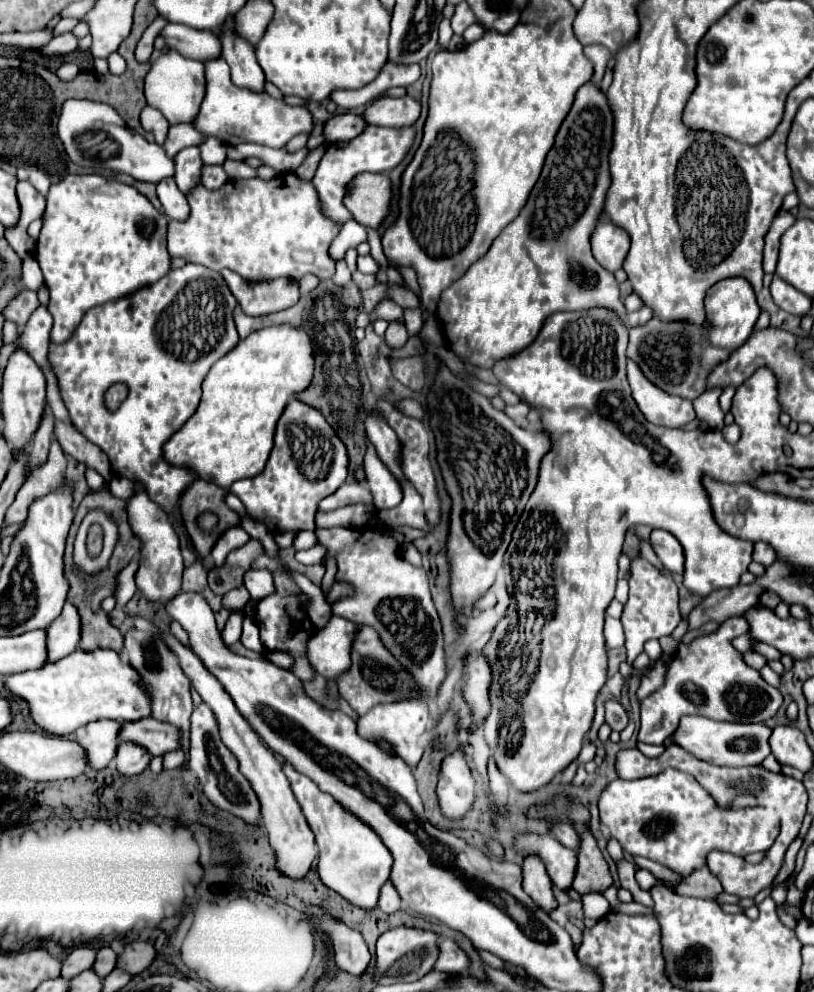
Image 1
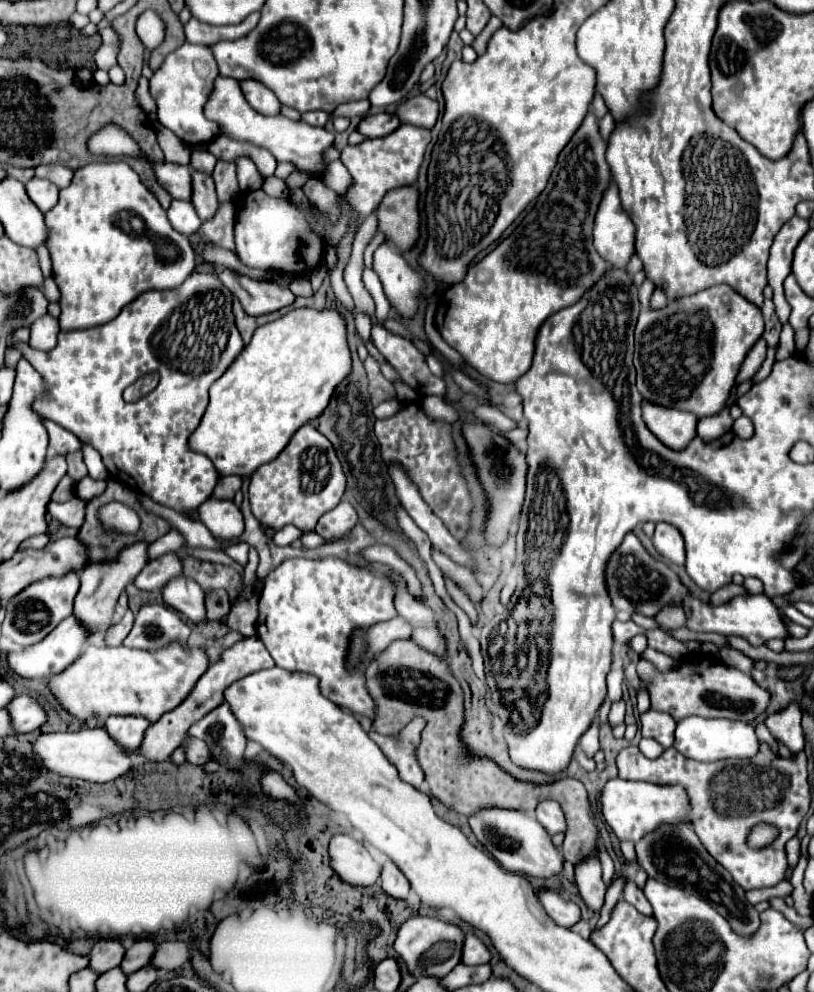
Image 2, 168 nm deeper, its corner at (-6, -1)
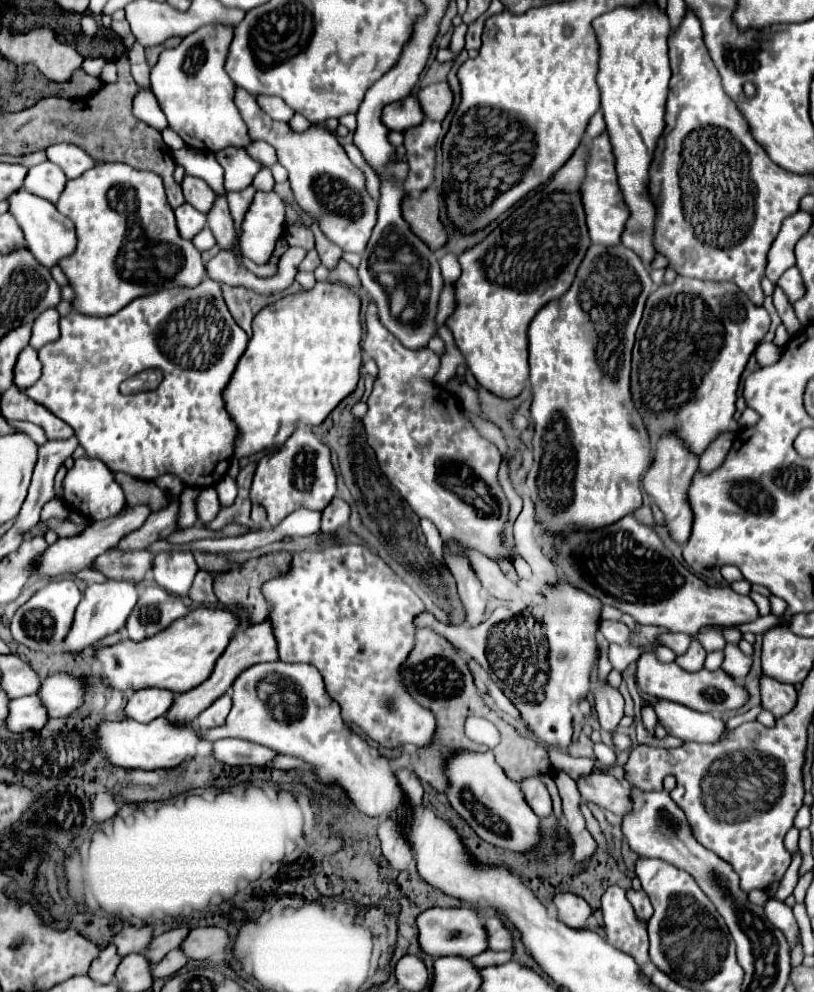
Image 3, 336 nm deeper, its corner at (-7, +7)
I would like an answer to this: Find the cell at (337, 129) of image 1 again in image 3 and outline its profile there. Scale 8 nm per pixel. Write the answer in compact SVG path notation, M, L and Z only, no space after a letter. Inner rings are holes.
M408 95L388 107L384 107L382 121L392 131L406 131L408 127L416 127L424 121L424 111L418 103L416 95Z

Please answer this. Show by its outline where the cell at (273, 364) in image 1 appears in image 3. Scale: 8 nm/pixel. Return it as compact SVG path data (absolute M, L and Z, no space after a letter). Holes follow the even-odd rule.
M318 281L314 289L286 295L266 305L254 317L254 335L224 391L228 413L240 429L240 439L236 439L234 457L240 459L268 447L278 447L300 425L320 425L332 413L332 409L356 389L362 367L360 309L360 297L346 285Z

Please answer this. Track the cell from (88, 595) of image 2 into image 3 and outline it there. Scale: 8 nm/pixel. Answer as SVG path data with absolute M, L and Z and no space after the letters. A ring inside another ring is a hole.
M170 497L168 507L154 511L148 521L134 533L126 535L120 543L118 549L128 551L128 549L146 549L150 543L164 539L166 535L174 533L178 529L178 511L180 511L180 499Z

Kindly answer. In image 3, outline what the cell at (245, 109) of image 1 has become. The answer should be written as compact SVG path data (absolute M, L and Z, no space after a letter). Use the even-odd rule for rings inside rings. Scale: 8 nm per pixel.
M236 89L236 105L252 139L262 139L276 149L278 161L290 173L296 205L312 221L316 221L320 231L342 251L362 253L376 225L378 203L366 191L364 173L354 167L336 137L318 125L312 125L304 133L294 133L286 123L268 119L268 115L264 115L264 111L258 107L256 99L252 99L252 95L248 95L244 89Z

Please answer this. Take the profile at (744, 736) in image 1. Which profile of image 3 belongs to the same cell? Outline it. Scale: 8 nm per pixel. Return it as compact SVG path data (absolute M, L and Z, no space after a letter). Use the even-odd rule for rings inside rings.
M644 699L642 707L652 707L658 723L666 729L666 733L672 737L680 737L682 741L714 743L726 733L724 721L720 719L720 715L714 713L698 713L684 705L662 699Z

